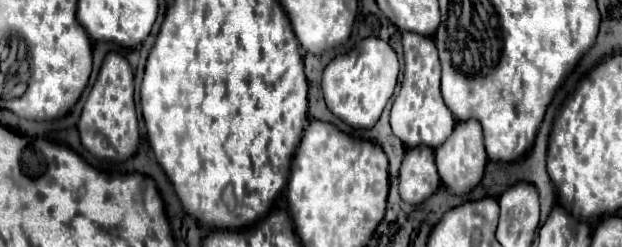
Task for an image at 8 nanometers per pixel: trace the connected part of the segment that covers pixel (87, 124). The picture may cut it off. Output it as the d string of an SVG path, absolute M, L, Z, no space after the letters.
M118 52L106 54L100 74L84 104L78 122L78 132L84 148L96 158L110 158L116 162L124 162L136 152L140 130L138 130L138 118L134 108L134 72L122 54Z

